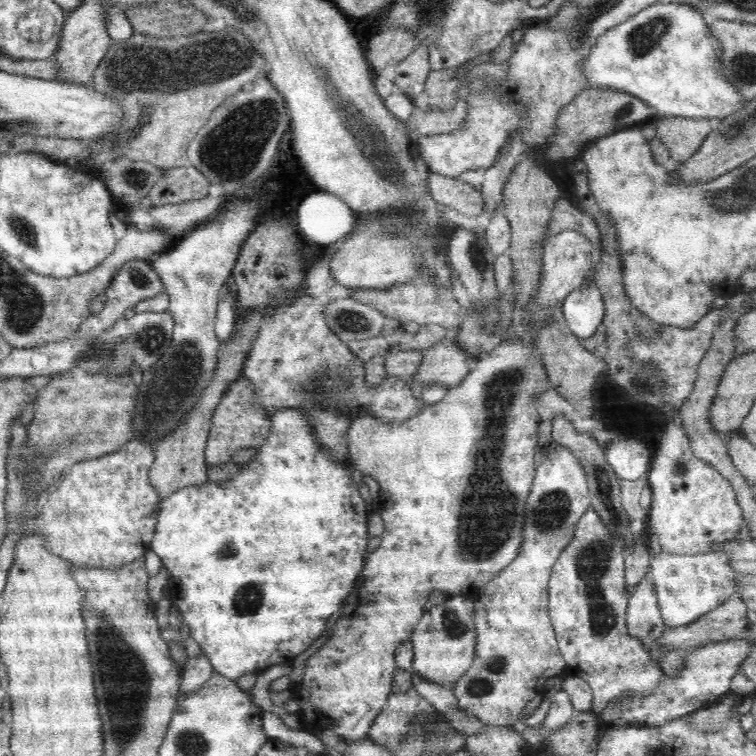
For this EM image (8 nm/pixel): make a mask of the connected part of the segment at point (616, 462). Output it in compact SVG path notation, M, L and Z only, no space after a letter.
M620 438L608 442L605 456L619 479L635 481L647 477L652 462L646 443Z

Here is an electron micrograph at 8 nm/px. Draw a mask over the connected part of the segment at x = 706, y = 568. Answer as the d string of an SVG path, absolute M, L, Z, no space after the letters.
M661 550L650 559L649 569L653 574L658 607L668 629L688 626L700 620L718 609L736 590L738 572L730 568L725 550L710 550L697 555L674 555Z

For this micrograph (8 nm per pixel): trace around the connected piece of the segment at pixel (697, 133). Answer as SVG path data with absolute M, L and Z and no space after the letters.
M662 117L653 124L657 129L656 137L668 147L672 160L680 165L684 165L689 159L694 157L699 148L706 141L706 138L715 129L715 122L706 118L685 118L685 117Z

